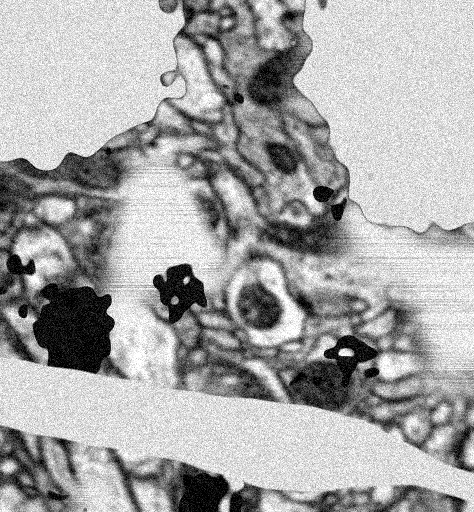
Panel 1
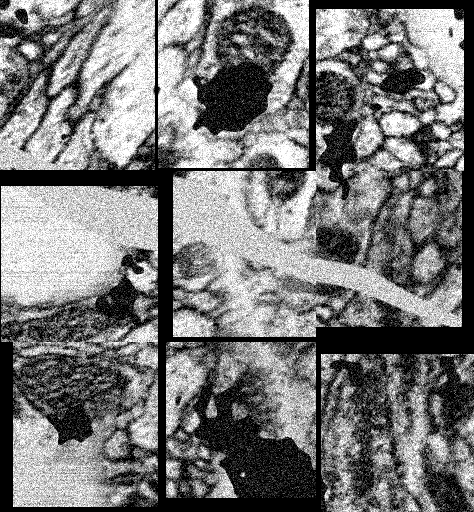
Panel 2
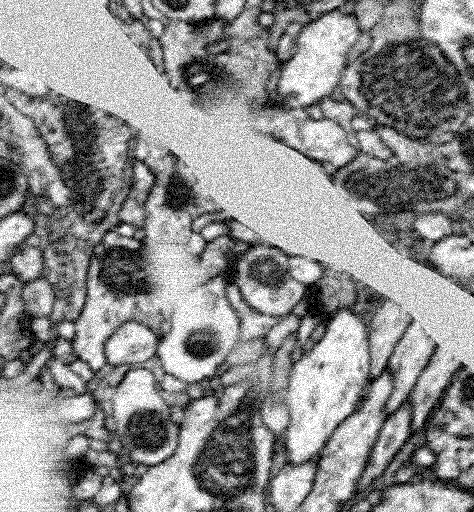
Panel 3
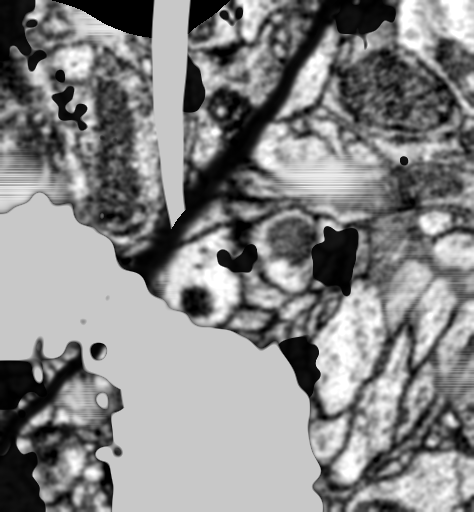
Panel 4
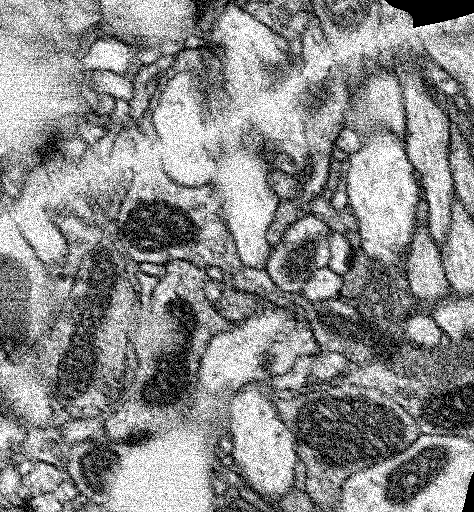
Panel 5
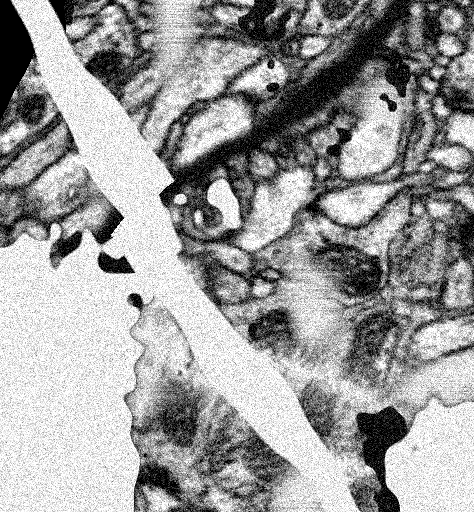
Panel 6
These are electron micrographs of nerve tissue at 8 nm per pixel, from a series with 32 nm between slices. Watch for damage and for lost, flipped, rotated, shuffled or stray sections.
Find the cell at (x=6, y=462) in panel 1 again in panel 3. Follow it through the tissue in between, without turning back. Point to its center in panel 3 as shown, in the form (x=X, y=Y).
(x=425, y=459)

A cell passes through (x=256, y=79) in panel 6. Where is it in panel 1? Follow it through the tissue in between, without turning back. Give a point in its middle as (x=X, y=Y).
(x=159, y=508)

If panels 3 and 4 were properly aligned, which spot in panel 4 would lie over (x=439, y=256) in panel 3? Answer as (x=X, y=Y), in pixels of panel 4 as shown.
(x=434, y=256)

